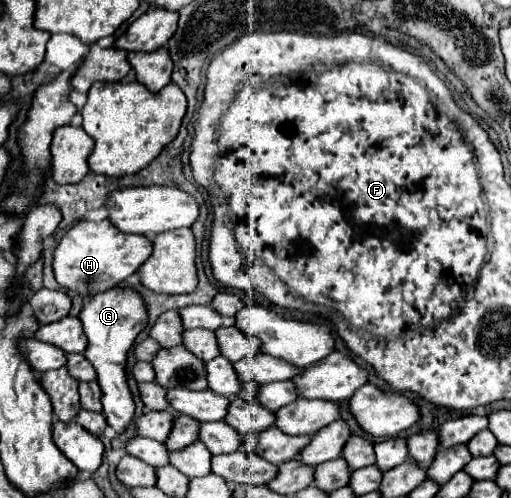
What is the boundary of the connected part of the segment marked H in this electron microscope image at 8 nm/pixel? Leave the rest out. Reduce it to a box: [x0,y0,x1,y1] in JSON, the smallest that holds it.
[53,220,151,298]

